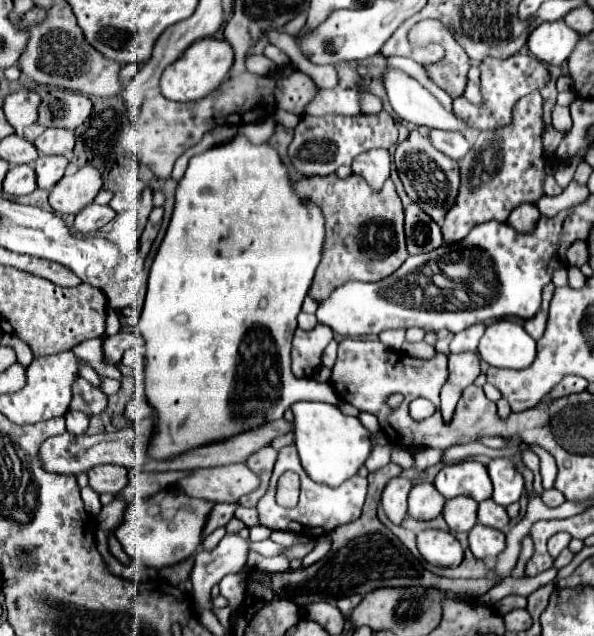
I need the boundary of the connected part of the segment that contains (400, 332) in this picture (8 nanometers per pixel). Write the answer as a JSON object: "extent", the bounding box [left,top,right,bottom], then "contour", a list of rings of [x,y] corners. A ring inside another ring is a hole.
{"extent":[379,329,405,351],"contour":[[[393,329],[393,331],[383,331],[379,335],[381,343],[387,347],[387,349],[393,349],[393,351],[399,351],[401,349],[401,343],[405,339],[405,329]]]}

